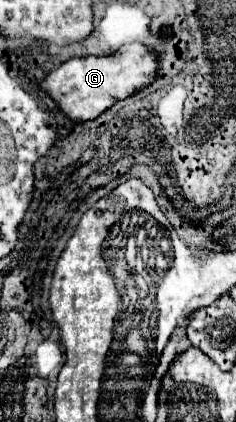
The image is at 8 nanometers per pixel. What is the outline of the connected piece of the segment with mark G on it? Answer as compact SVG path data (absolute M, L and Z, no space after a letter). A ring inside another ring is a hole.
M141 43L123 45L117 53L107 57L73 57L49 71L41 79L41 89L57 103L63 115L67 115L73 123L83 123L87 119L99 117L115 101L125 99L137 89L149 85L157 73L155 57L157 55Z

